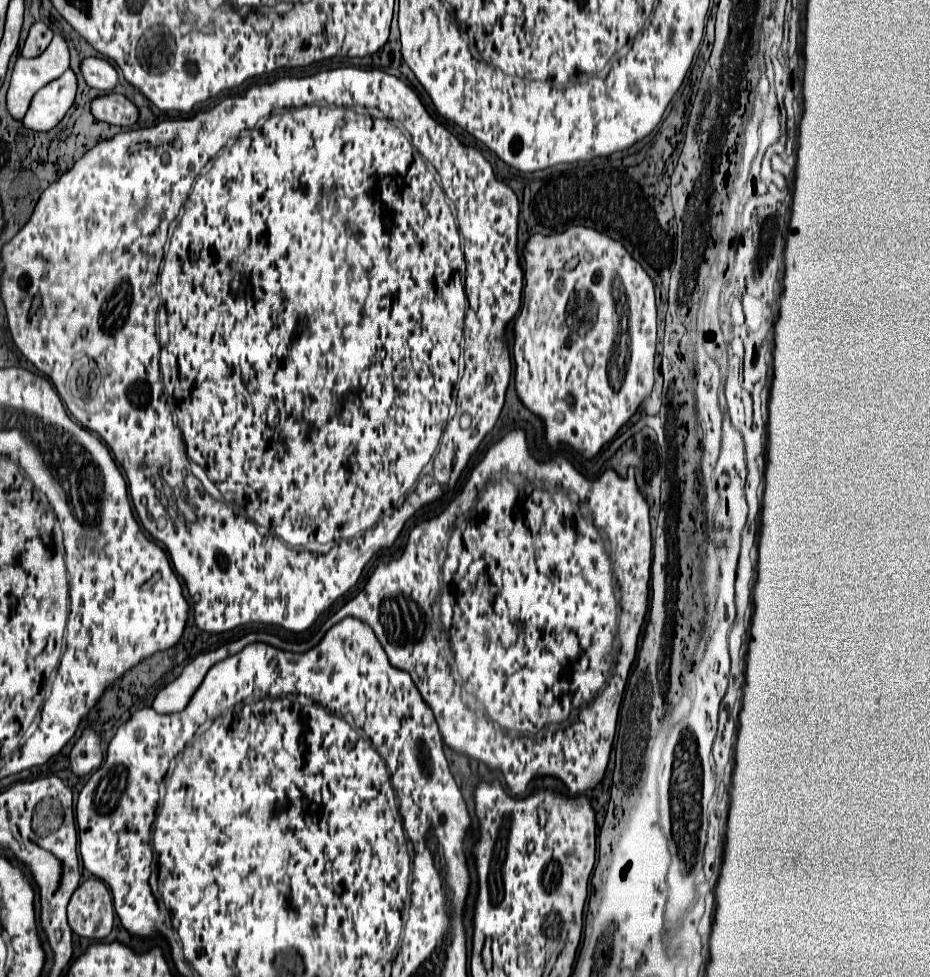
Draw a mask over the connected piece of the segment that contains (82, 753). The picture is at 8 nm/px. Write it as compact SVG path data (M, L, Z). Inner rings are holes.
M84 729L82 735L78 737L78 741L74 743L72 753L70 753L72 771L78 777L84 777L90 771L100 767L102 757L104 757L104 753L102 753L102 737L100 737L100 733L96 729Z

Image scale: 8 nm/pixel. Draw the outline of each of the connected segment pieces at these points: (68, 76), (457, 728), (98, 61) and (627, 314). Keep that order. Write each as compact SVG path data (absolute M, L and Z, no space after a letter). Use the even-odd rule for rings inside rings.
M68 69L62 77L48 83L44 89L36 93L26 117L22 119L24 125L36 131L52 129L52 125L56 125L72 107L76 89L78 89L76 73Z
M514 429L514 431L510 431L508 435L504 435L498 443L494 443L494 445L486 451L484 459L471 470L470 476L462 491L456 495L438 517L428 519L428 521L416 525L414 531L410 531L408 543L406 543L404 551L402 551L402 557L392 559L392 561L388 561L386 565L384 565L384 561L380 561L380 563L376 565L374 573L368 577L364 589L362 589L352 601L348 601L344 607L333 614L314 635L304 637L304 641L294 641L294 643L292 643L292 641L282 641L280 637L276 637L276 635L272 635L272 633L258 631L258 633L248 633L248 635L244 635L244 637L240 637L240 639L236 639L236 641L232 641L232 643L226 643L226 645L222 645L222 647L216 649L216 651L198 655L194 661L190 661L190 663L184 667L184 671L182 671L182 675L180 675L178 679L174 679L172 683L168 683L168 685L156 695L152 707L154 707L156 711L160 711L160 713L178 713L178 711L182 711L182 709L190 703L190 699L192 699L192 695L196 693L196 689L200 687L200 683L202 683L202 679L206 677L208 669L210 669L214 663L226 659L228 655L234 655L234 653L242 651L242 649L244 649L246 645L250 645L250 643L264 641L264 643L270 643L270 645L278 647L278 649L284 649L284 651L302 653L302 651L312 649L312 647L324 637L324 633L332 626L344 619L344 617L352 615L352 617L356 617L356 619L362 619L364 623L368 623L368 625L374 629L378 641L382 643L382 647L384 647L386 653L388 653L390 663L392 663L396 669L402 669L402 671L410 673L410 677L414 679L414 683L416 683L416 687L418 687L422 699L424 699L424 701L428 703L428 707L434 711L434 717L436 717L436 721L438 721L438 727L440 727L440 733L442 733L444 743L446 743L452 751L462 753L462 755L466 755L466 757L470 757L470 759L476 759L476 761L484 763L490 771L500 771L500 773L504 775L504 781L506 781L506 785L508 785L508 789L510 789L512 795L522 795L522 793L526 793L528 785L530 785L534 779L538 779L538 777L556 777L556 779L560 779L560 781L566 785L566 789L568 789L570 795L584 795L586 791L594 789L594 787L604 779L604 773L606 773L606 767L608 767L608 759L610 759L610 751L612 751L612 741L614 741L614 735L616 735L616 721L618 721L618 711L620 711L624 687L626 687L628 673L630 673L630 667L632 667L634 657L636 657L638 639L640 639L642 625L644 625L644 619L646 619L646 613L648 613L650 559L652 559L652 535L650 535L650 515L648 515L648 511L650 511L650 507L648 507L644 495L640 493L640 489L638 489L638 485L636 485L634 471L628 471L628 477L626 477L626 479L622 479L614 469L604 471L602 475L598 475L598 479L586 479L586 477L580 475L580 473L574 469L574 465L572 465L566 457L562 457L562 455L557 455L549 462L537 461L530 455L525 431L522 429ZM502 469L508 471L508 473L514 473L514 471L520 473L522 477L528 479L528 483L524 483L522 487L516 487L516 485L508 479L508 475L500 473ZM540 481L548 481L550 487L556 487L556 491L554 491L554 493L548 491ZM570 493L580 495L580 505L574 503L574 501L570 499ZM614 575L616 575L618 585L620 585L620 589L622 589L622 597L620 597L620 607L622 607L622 613L620 613L620 633L618 633L618 599L616 599L616 591L614 591ZM440 595L446 595L446 597L450 597L448 601L452 601L452 603L450 603L450 607L452 607L452 621L444 619L444 613L440 613L440 617L438 617L438 613L436 613L436 617L434 617L434 603L438 601ZM440 631L442 631L442 637L448 639L446 643L450 643L450 649L452 649L454 655L456 655L456 669L460 671L460 677L464 679L464 683L466 684L463 691L460 691L460 687L454 683L452 673L448 673L448 669L444 669L444 665L448 665L448 661L446 661L444 653L440 653L440 649L444 649L444 641L440 641ZM616 633L618 633L618 643L620 643L618 657L614 657ZM556 725L572 725L572 727L568 727L568 729L562 731L562 729L558 729ZM540 731L544 731L544 737L534 737L534 735L538 735Z
M88 57L82 61L82 77L94 89L110 93L118 85L118 71L102 57Z
M570 227L564 233L542 237L532 235L524 249L524 301L514 323L514 361L516 361L516 393L520 401L538 417L544 419L546 425L546 441L550 445L568 443L584 457L594 457L604 443L612 441L618 429L636 413L638 405L650 395L654 385L654 355L656 355L656 301L654 301L654 283L646 275L646 271L628 255L622 243L612 241L610 237L588 229L588 227ZM570 295L574 295L572 311L568 311Z

